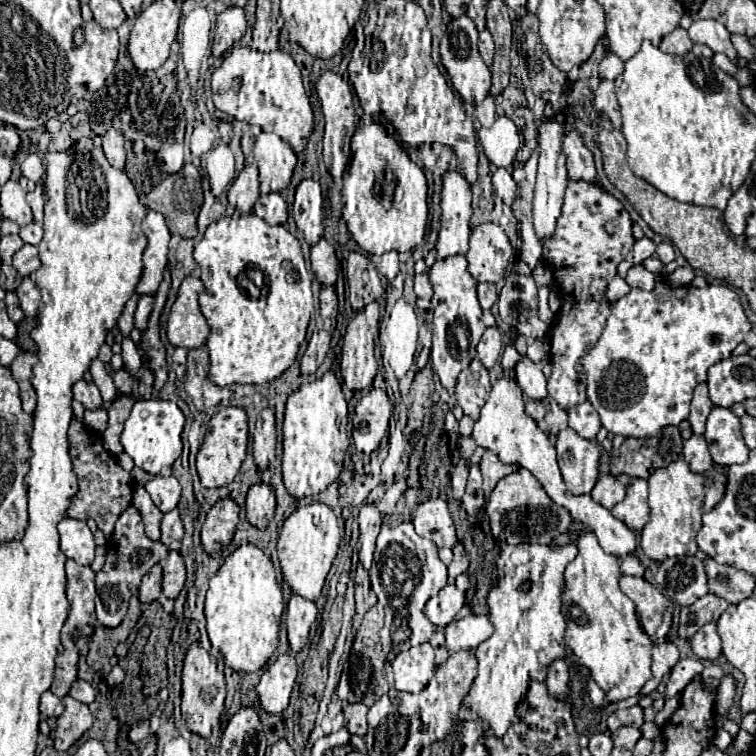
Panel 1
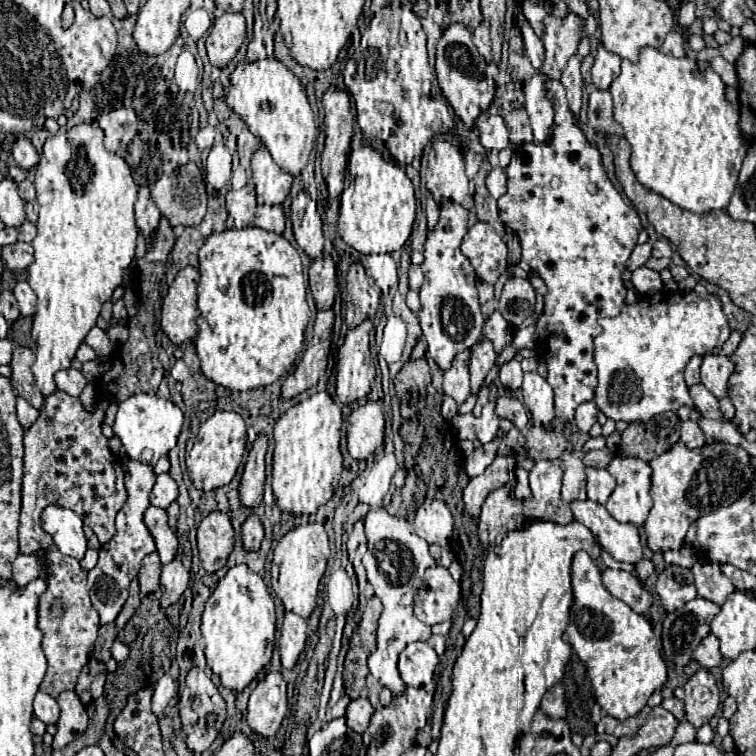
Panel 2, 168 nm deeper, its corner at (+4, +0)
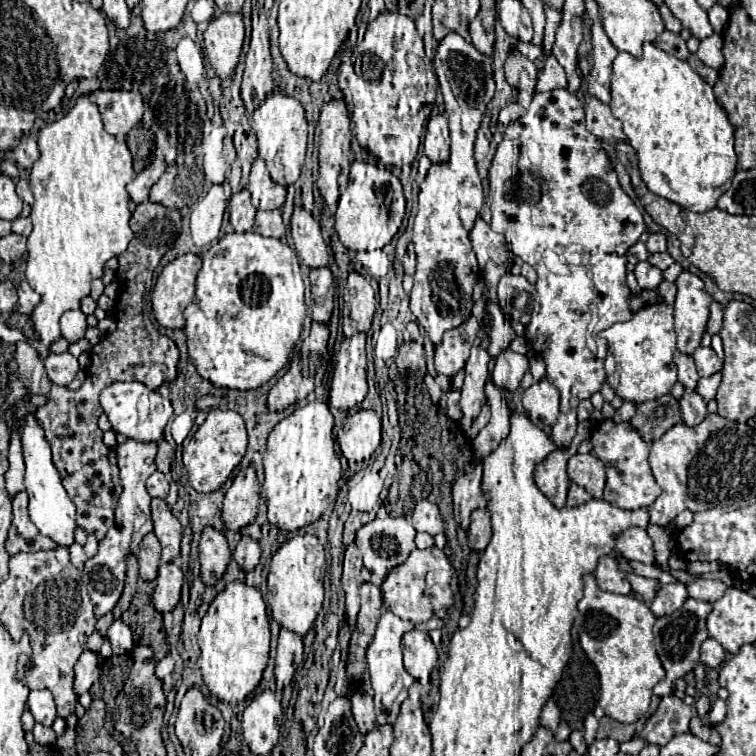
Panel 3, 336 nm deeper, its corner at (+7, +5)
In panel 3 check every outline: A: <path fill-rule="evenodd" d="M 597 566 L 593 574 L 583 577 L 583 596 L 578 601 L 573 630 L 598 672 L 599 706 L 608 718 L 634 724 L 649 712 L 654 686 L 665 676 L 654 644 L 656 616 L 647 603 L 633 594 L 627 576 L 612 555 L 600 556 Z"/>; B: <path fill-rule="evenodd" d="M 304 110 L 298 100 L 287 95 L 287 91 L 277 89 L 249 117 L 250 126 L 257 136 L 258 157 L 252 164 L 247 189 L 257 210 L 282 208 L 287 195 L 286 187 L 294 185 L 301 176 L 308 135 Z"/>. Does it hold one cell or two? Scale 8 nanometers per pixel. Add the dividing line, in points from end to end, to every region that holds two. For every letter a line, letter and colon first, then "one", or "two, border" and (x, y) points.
A: two, border (593, 574), (595, 583), (602, 589), (616, 594), (632, 593)
B: two, border (258, 157), (265, 164), (271, 179), (285, 187)

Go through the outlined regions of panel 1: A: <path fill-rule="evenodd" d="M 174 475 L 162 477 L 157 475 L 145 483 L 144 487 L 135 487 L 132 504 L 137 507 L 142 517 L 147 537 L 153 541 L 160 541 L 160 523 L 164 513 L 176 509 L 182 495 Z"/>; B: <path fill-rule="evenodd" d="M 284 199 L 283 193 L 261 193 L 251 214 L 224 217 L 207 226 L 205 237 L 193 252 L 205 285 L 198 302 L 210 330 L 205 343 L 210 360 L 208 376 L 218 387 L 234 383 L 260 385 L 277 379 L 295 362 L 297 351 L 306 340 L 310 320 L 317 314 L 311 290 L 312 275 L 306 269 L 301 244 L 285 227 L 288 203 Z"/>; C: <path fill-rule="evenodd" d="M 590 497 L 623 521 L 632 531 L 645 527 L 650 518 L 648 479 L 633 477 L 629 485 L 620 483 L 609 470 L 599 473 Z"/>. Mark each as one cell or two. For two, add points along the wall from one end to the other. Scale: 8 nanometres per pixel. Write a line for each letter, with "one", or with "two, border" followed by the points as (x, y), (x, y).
A: two, border (144, 487), (152, 502), (163, 513)
B: two, border (253, 212), (271, 225), (282, 224), (284, 226)
C: two, border (626, 485), (624, 497), (612, 509)

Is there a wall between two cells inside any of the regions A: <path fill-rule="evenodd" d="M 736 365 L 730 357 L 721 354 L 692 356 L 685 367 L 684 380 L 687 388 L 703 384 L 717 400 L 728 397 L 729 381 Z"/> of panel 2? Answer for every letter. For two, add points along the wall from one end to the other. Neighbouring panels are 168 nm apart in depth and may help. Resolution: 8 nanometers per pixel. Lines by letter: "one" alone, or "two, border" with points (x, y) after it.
A: two, border (702, 355), (699, 365), (701, 383)

